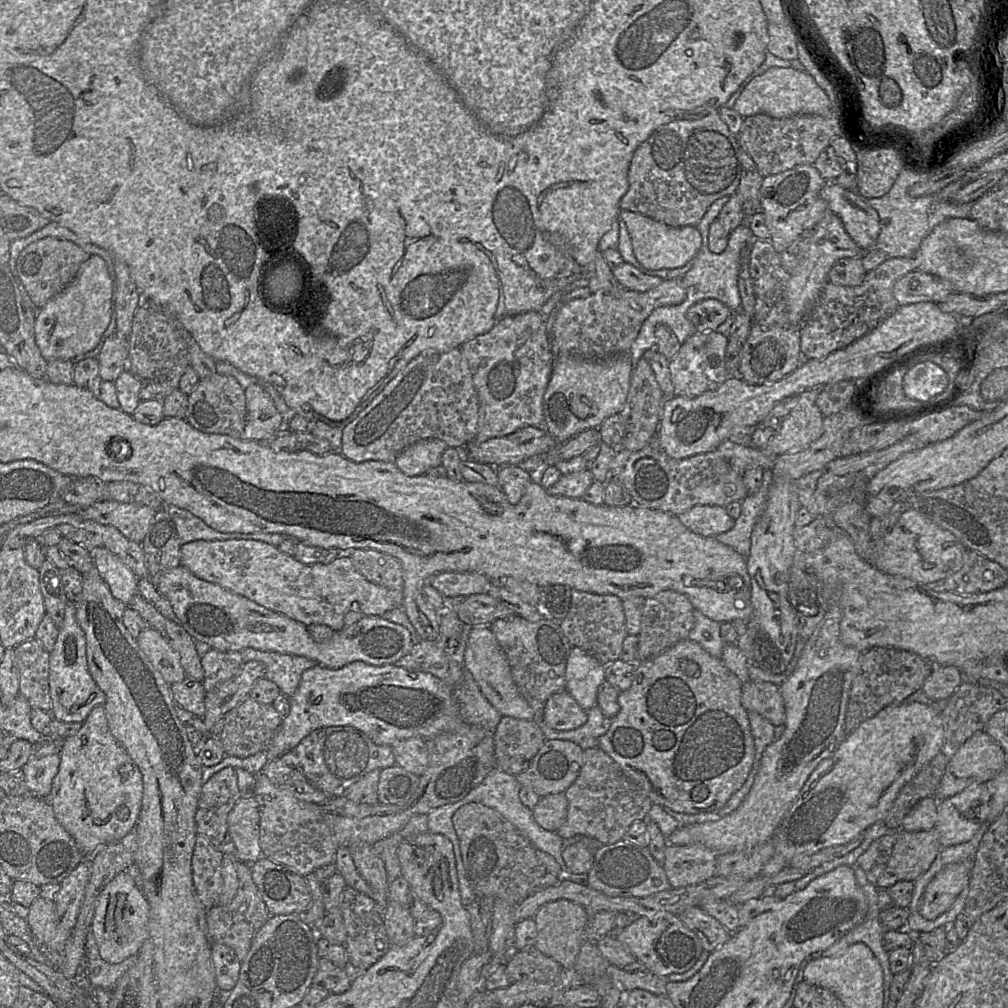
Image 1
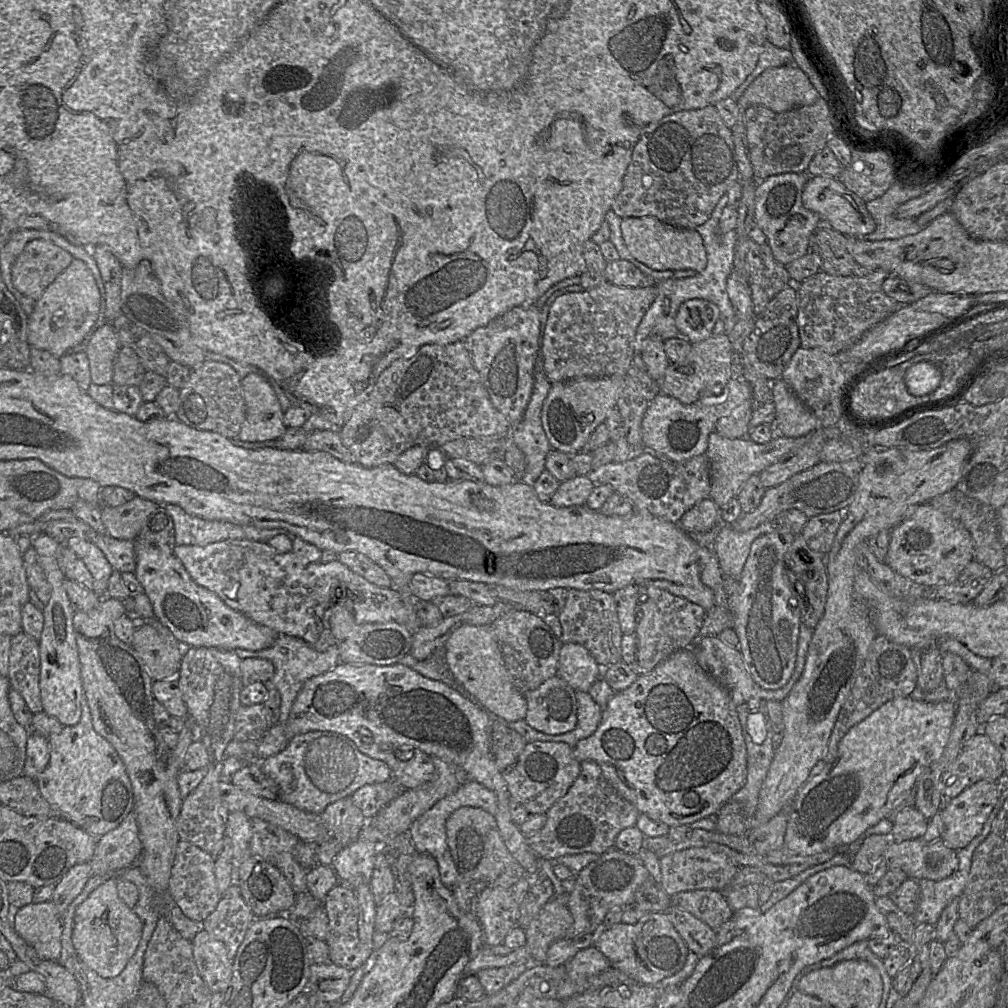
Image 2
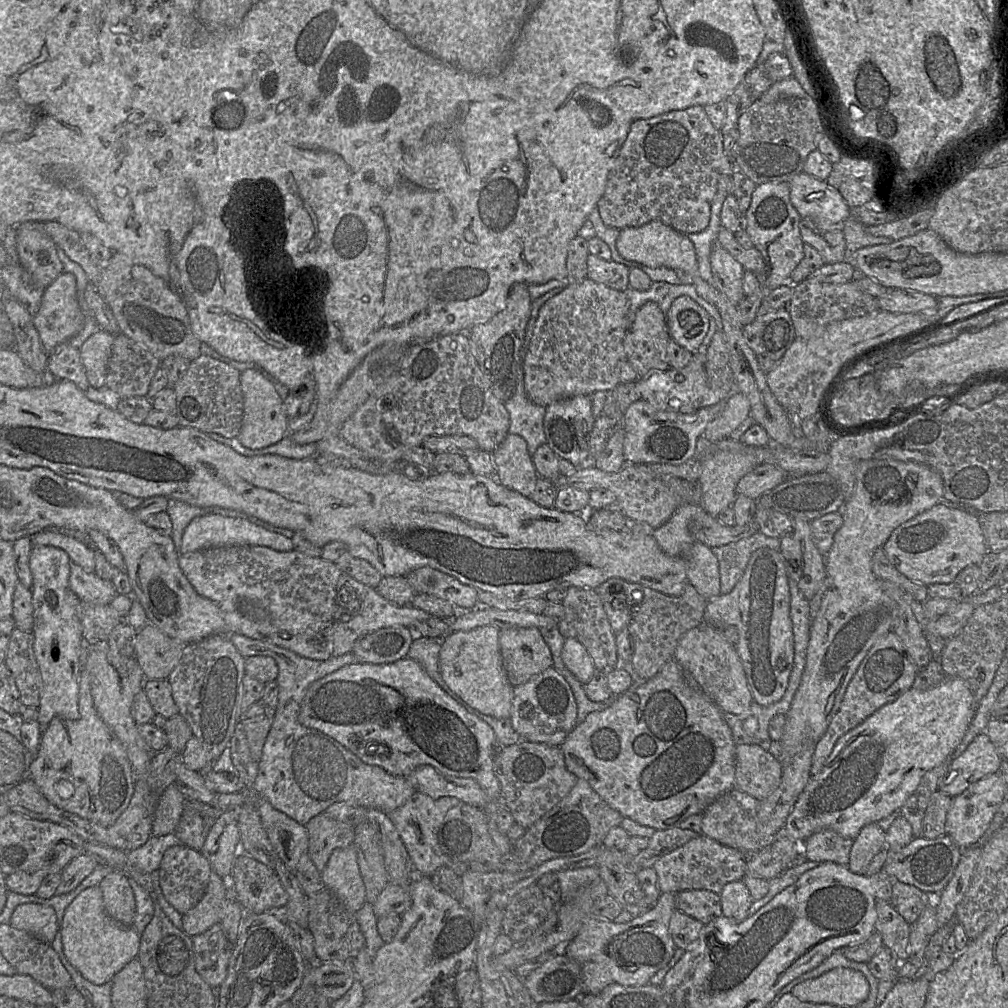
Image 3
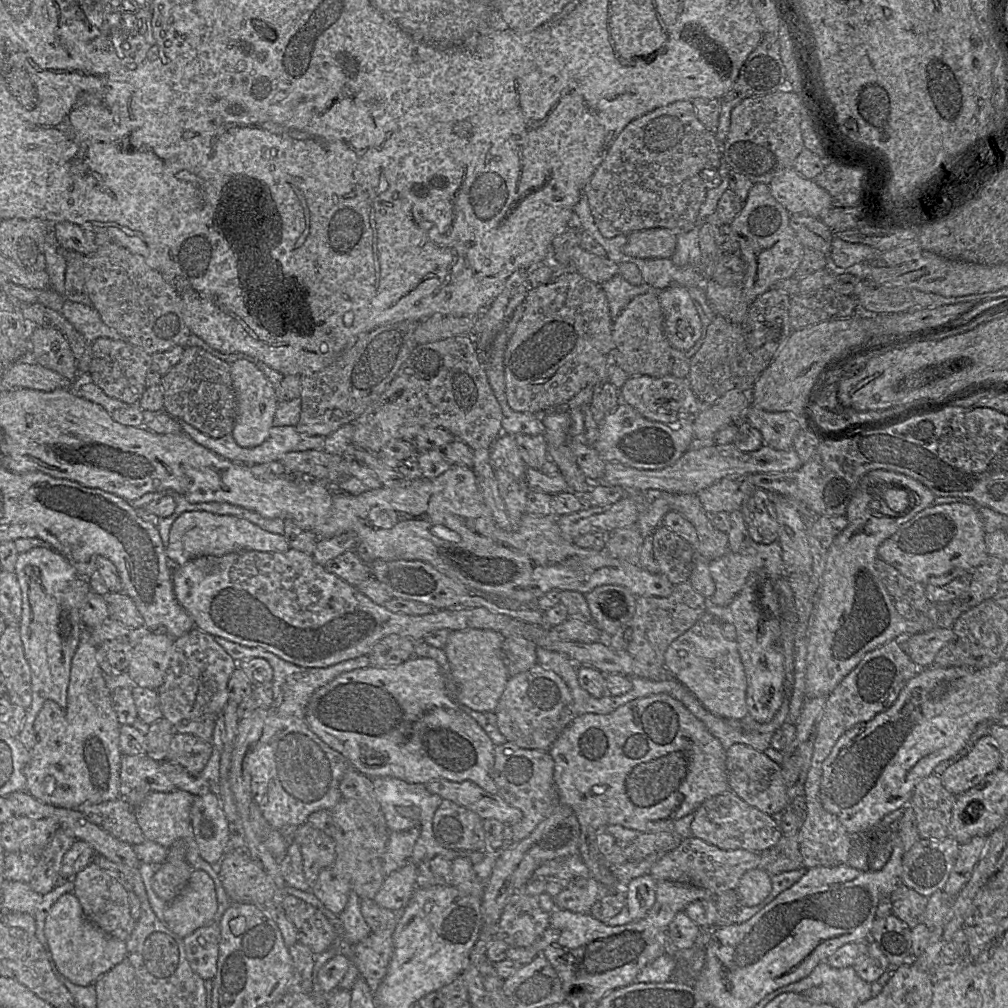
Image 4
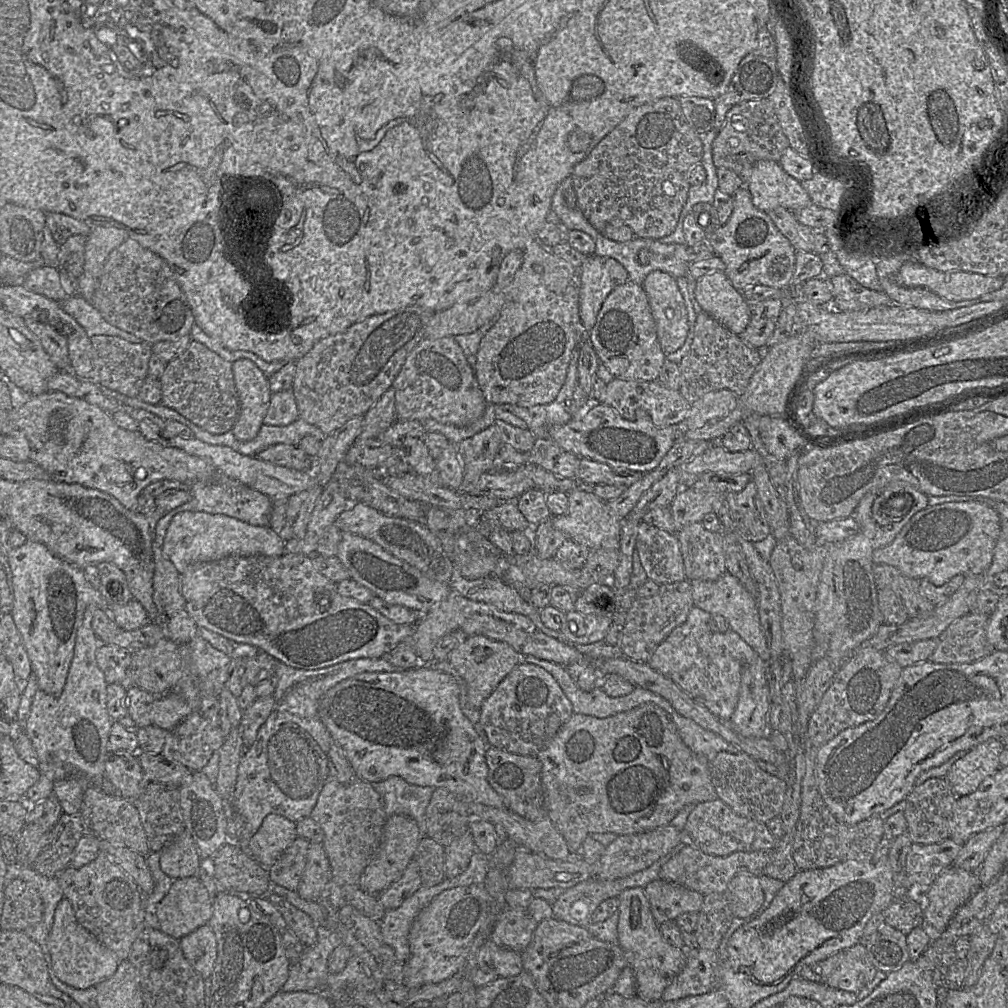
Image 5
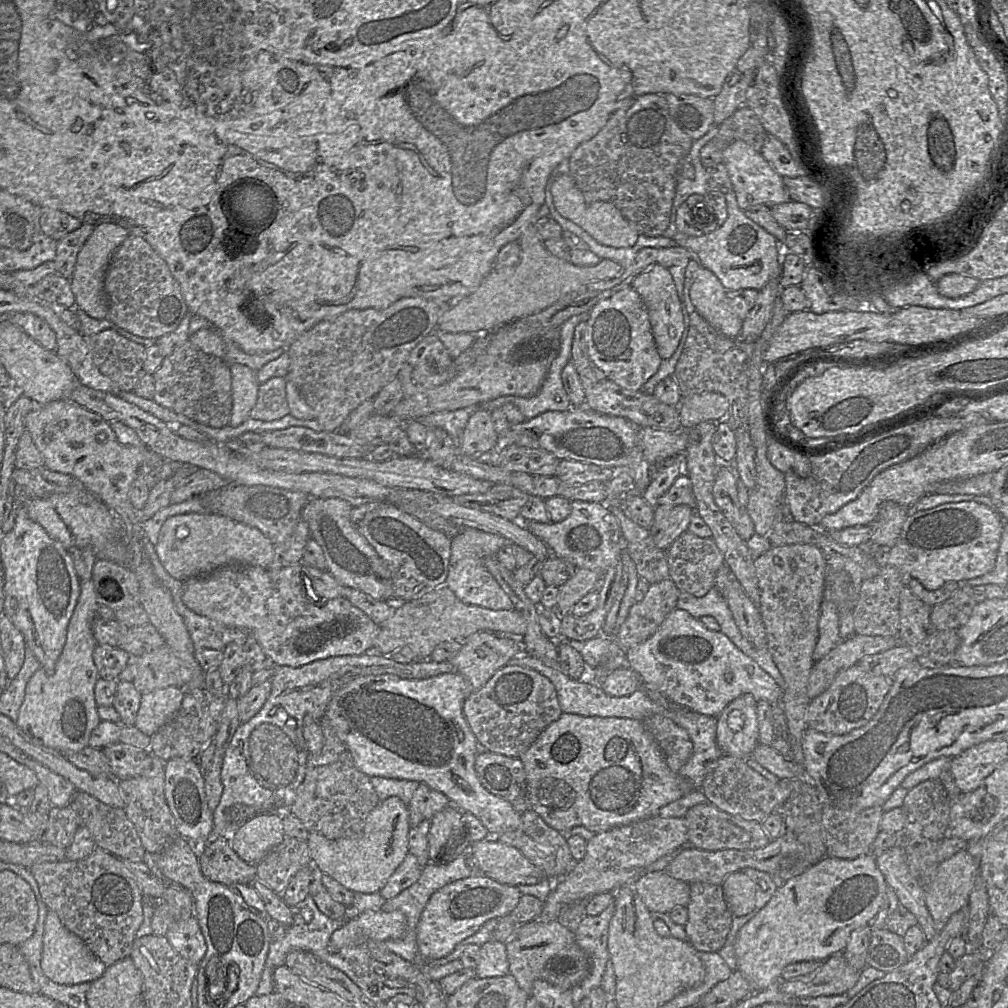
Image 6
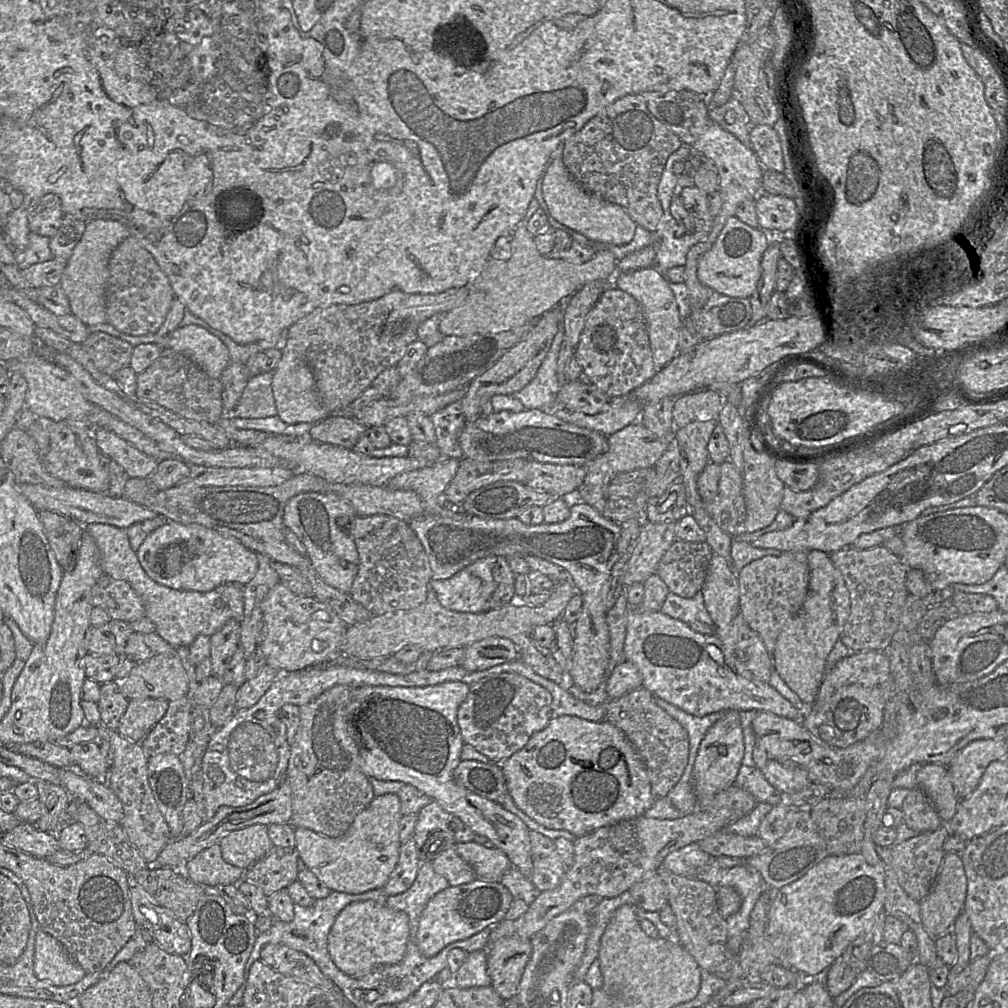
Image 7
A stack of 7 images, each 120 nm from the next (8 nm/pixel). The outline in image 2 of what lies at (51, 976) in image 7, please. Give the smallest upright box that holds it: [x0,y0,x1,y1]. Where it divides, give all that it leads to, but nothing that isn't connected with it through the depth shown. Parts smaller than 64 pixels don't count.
[72,877,143,978]

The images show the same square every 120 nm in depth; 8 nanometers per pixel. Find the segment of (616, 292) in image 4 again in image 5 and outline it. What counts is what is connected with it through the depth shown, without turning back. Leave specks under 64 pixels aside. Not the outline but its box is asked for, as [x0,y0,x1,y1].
[578,255,617,340]

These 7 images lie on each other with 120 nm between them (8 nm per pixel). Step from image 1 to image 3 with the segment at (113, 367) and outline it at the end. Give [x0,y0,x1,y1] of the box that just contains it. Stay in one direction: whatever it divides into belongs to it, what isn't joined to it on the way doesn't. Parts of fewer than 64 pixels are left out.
[79,329,113,388]

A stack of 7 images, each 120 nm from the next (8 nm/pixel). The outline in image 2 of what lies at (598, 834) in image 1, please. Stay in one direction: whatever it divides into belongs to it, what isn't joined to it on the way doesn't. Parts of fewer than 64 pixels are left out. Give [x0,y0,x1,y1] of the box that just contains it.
[527,760,641,860]

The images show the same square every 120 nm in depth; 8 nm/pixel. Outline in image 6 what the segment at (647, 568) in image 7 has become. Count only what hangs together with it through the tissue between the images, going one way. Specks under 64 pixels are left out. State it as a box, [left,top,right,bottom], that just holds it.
[649,504,695,550]

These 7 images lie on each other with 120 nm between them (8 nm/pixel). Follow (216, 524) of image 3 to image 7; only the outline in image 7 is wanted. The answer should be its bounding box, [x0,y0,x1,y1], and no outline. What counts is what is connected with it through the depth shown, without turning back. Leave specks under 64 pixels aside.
[136,521,259,591]

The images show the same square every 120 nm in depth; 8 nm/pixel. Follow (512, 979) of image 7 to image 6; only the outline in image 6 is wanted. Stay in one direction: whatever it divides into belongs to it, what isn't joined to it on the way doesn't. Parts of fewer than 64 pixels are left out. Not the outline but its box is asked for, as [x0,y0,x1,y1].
[505,920,591,995]

